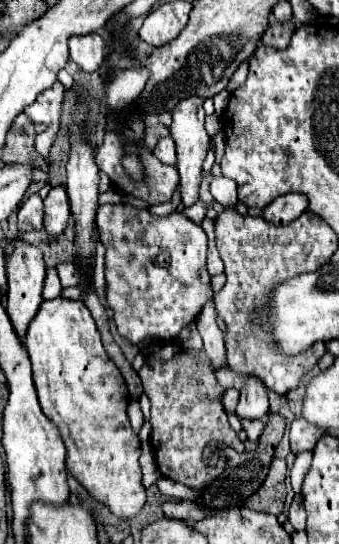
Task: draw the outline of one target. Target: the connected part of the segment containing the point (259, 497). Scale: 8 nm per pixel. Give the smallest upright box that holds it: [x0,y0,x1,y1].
[242,458,286,516]

